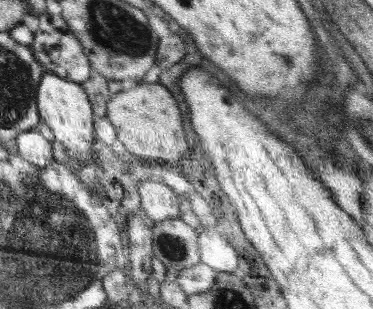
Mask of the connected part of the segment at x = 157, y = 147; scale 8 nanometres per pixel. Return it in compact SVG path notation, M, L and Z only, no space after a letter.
M138 82L112 94L105 115L112 123L119 147L134 155L174 161L186 153L186 133L182 128L182 115L178 103L160 83Z

